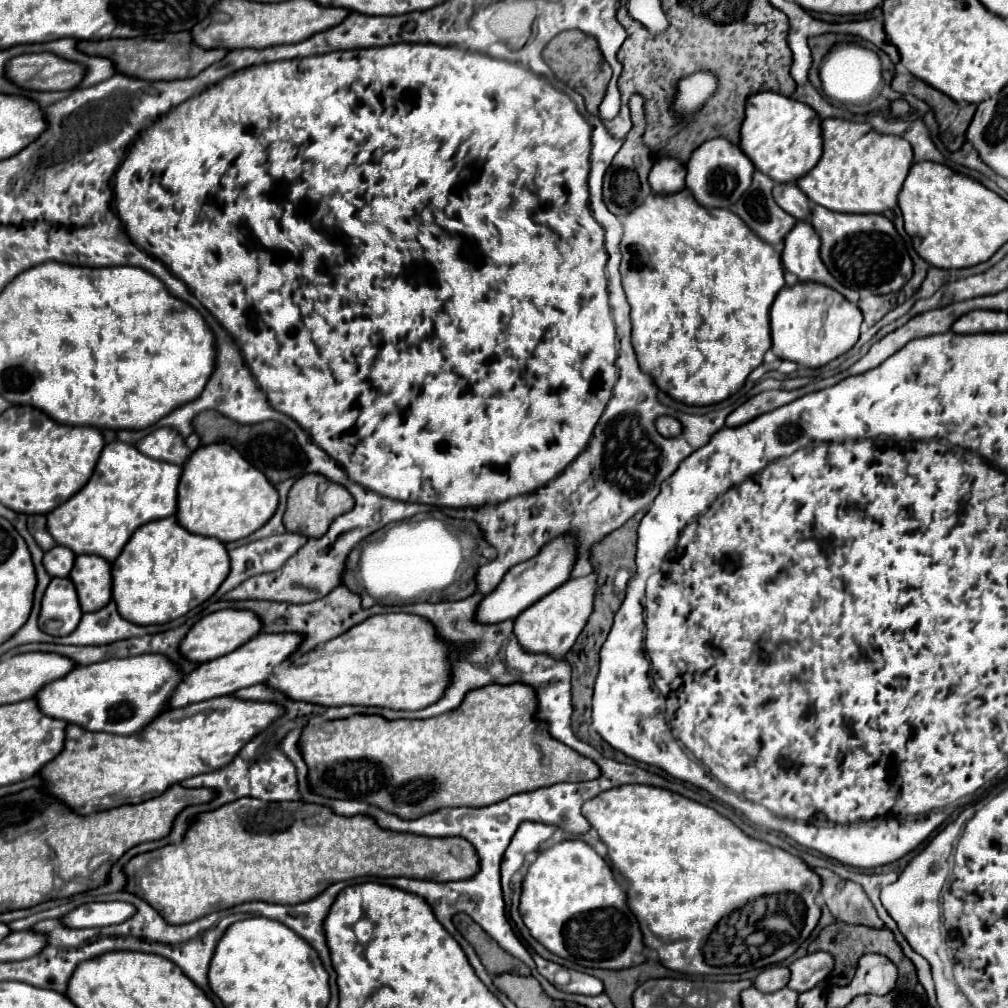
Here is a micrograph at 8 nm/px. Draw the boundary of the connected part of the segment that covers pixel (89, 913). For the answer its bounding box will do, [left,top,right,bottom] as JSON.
[61,902,135,928]

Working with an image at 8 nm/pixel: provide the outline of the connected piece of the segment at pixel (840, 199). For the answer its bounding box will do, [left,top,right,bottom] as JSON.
[797,118,913,214]

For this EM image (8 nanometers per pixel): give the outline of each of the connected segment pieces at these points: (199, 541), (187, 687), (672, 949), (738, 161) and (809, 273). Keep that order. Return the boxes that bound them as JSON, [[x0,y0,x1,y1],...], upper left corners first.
[[111,516,229,624],[167,634,303,708],[583,784,821,974],[687,138,753,208],[783,222,859,304]]

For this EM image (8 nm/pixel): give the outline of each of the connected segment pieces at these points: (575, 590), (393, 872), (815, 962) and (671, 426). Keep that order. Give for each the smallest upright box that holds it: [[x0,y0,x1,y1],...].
[[515,574,595,658],[123,798,477,924],[787,952,833,992],[655,416,681,438]]

